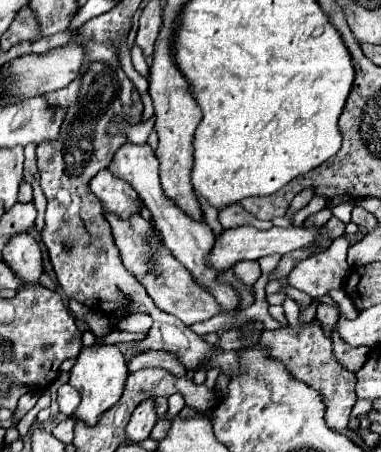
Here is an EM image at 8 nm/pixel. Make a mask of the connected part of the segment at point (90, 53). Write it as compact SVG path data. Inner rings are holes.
M81 41L87 51L87 69L79 79L73 79L65 89L51 91L51 95L43 95L49 107L67 109L63 127L59 129L59 139L55 143L41 143L37 147L37 169L39 169L39 185L47 199L45 211L45 227L41 231L43 243L49 249L53 269L57 271L57 283L65 297L73 297L81 305L113 309L121 303L129 303L129 311L149 313L153 317L153 327L149 337L137 341L135 347L139 351L157 349L179 355L183 367L187 371L211 369L219 367L225 375L235 375L239 371L239 359L235 351L217 351L215 347L199 339L187 325L183 325L173 315L167 315L155 307L143 285L123 267L119 249L115 247L109 223L101 213L101 205L95 195L87 191L87 183L101 169L107 169L111 163L109 143L111 135L107 135L107 123L121 115L121 85L127 75L121 69L121 61L117 57L115 43L95 43ZM67 243L67 247L63 245ZM209 359L209 365L203 361Z

